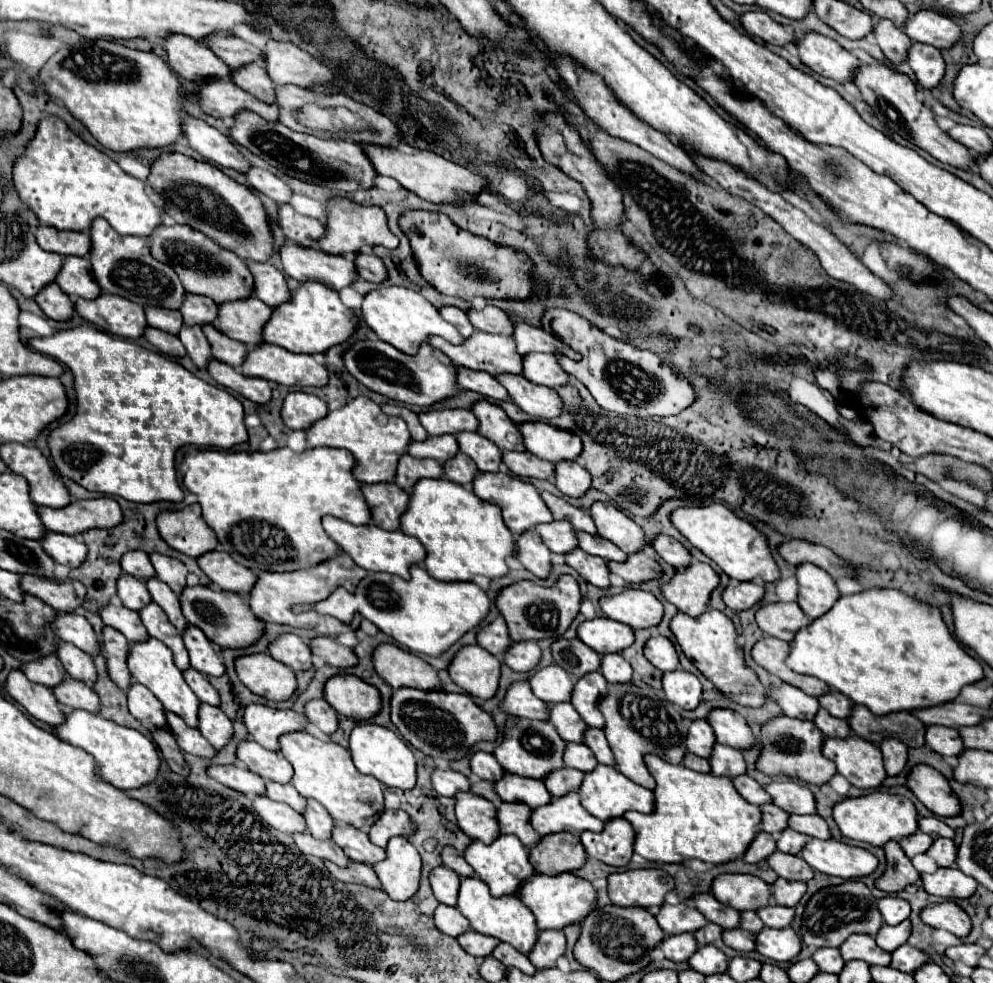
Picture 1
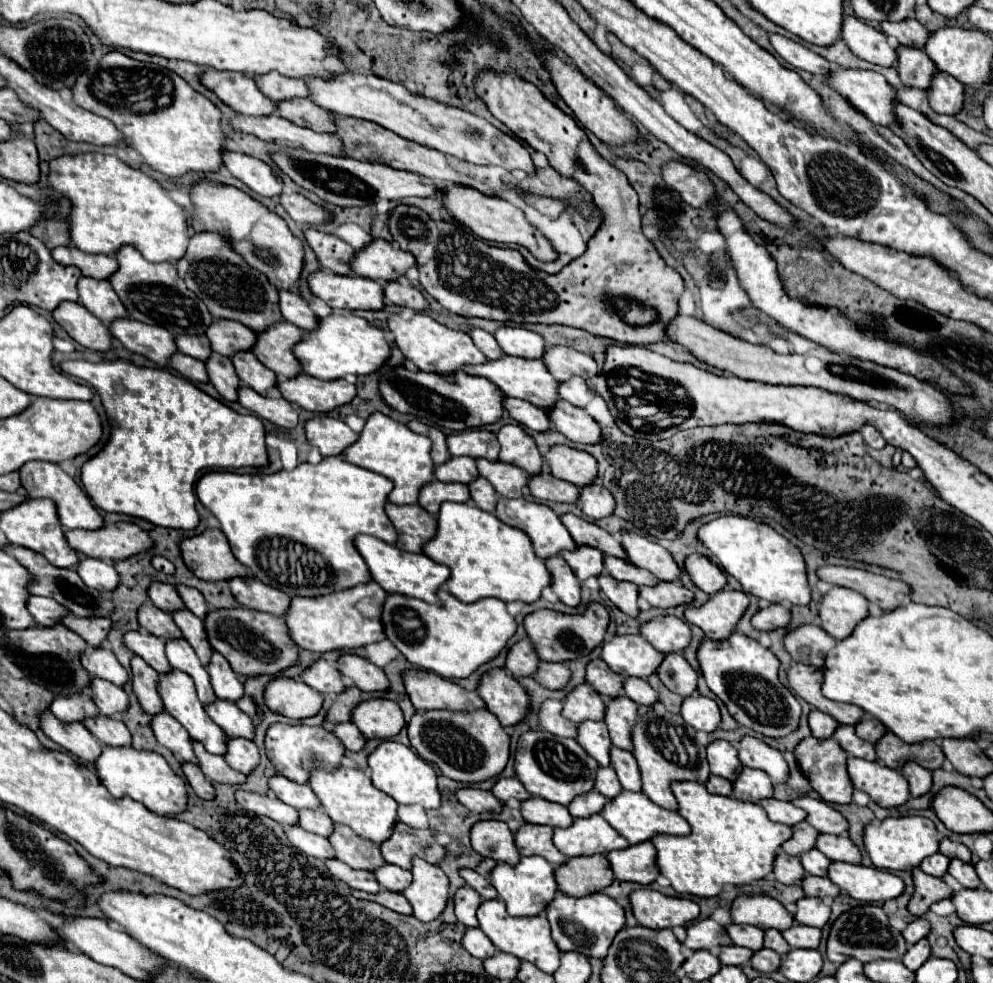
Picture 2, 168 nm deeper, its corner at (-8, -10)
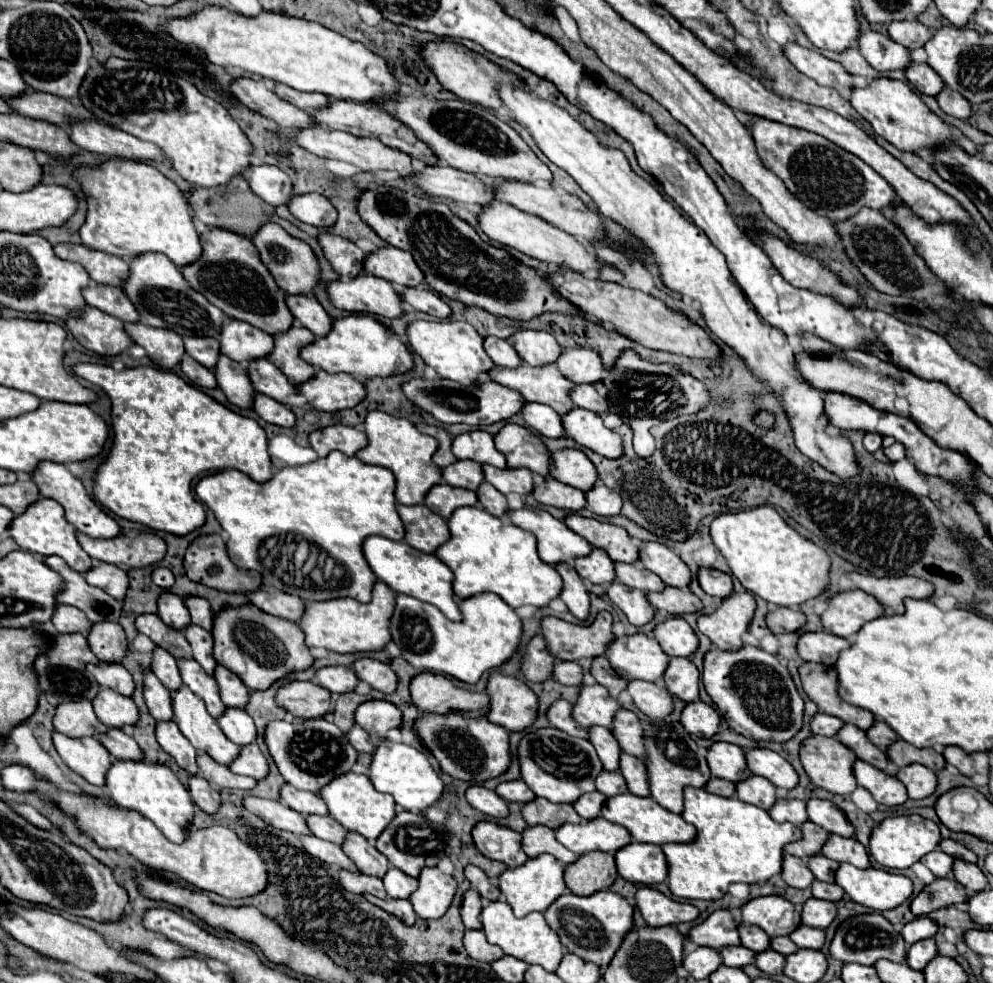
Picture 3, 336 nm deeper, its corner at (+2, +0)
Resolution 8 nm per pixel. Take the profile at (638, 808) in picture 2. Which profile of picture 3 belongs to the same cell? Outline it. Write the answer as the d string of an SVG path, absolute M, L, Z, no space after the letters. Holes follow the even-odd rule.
M625 792L625 794L617 794L613 798L607 798L605 806L601 808L601 816L605 816L613 824L621 824L623 828L627 828L635 842L649 842L649 844L661 846L667 842L691 842L695 838L695 826L685 822L683 816L657 806L657 802L653 802L653 798L649 798L649 796L643 798L643 796Z

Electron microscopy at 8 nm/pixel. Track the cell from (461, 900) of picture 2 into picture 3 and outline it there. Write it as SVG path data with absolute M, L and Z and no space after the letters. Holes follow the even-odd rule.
M469 888L463 894L463 904L461 904L461 918L465 928L477 928L477 930L481 928L481 920L479 920L481 908L483 908L481 896L473 888Z

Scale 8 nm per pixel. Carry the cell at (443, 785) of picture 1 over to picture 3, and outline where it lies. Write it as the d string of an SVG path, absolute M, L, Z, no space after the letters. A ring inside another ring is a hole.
M473 784L467 788L465 796L467 796L467 802L483 814L489 814L493 818L507 816L507 802L501 800L501 796L497 796L493 790L487 790L479 784Z

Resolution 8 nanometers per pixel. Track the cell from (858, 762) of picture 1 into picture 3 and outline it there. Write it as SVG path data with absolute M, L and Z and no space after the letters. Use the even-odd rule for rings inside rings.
M855 760L853 772L855 772L857 784L869 790L875 802L885 804L885 806L897 806L907 800L905 786L901 786L897 776L889 776L883 770L877 770L875 766L863 760Z

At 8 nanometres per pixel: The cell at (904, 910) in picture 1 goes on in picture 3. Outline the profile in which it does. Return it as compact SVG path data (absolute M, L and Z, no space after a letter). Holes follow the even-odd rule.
M921 916L921 918L915 918L915 920L907 922L903 926L903 930L901 930L901 936L905 938L907 944L915 944L915 942L919 942L923 938L935 936L935 932L937 932L937 924L931 918Z

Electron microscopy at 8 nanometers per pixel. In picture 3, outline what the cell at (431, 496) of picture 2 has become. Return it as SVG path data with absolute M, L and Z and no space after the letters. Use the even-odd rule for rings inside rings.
M449 484L433 486L425 496L425 506L435 514L441 514L443 518L449 518L451 512L459 506L475 506L475 504L477 504L475 492L461 490Z

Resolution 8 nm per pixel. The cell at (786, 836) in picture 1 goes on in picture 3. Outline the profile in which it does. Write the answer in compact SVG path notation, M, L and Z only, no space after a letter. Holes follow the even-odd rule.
M817 854L817 856L813 856L813 858L807 858L807 866L809 866L809 870L815 874L817 880L833 882L833 874L835 874L839 862L829 860L829 858L825 858L823 854Z

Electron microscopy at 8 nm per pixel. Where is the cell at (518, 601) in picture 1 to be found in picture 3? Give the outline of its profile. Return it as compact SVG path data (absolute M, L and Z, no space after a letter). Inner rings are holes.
M599 612L593 624L571 624L555 616L541 618L541 634L547 650L557 660L581 660L601 656L613 640L611 614Z

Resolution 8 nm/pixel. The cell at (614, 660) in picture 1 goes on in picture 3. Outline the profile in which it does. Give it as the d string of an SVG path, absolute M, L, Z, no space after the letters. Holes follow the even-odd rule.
M633 680L627 684L627 692L631 694L635 706L653 720L665 718L673 710L673 700L669 692L655 682Z

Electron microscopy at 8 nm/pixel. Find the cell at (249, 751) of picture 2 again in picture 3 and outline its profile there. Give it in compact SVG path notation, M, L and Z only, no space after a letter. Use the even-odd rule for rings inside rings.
M249 744L249 746L241 746L241 754L237 754L237 758L229 764L229 768L235 774L243 774L243 776L251 776L255 780L261 780L267 776L269 766L265 756L261 754L261 750L257 748L257 744Z

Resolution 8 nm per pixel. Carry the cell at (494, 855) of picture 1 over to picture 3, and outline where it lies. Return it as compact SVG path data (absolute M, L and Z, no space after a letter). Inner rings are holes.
M541 854L537 858L529 858L525 864L517 868L507 868L499 878L499 890L503 900L513 908L515 916L527 916L529 912L545 912L547 906L553 902L553 898L559 898L567 892L567 886L563 882L563 864L549 856Z

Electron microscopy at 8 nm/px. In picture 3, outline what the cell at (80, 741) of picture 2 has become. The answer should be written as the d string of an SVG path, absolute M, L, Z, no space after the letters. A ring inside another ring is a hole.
M53 730L53 744L63 762L81 774L87 782L103 786L105 772L111 766L111 754L95 738L65 738Z

